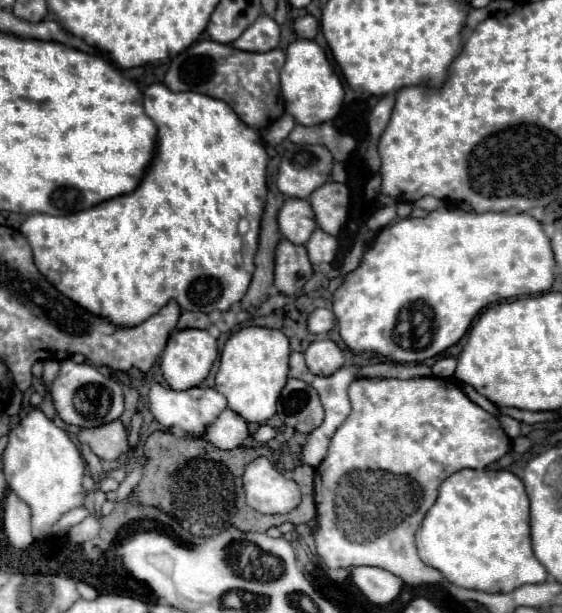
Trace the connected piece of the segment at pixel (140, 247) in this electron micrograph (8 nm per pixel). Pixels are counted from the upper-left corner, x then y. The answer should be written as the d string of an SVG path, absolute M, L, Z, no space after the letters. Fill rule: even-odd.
M151 84L145 92L143 92L143 106L145 112L149 114L149 118L157 124L159 134L157 134L157 152L155 158L145 174L145 178L141 180L139 188L131 194L113 198L109 202L103 202L101 206L77 212L77 214L69 214L69 216L49 216L49 214L31 214L23 224L21 224L21 234L25 234L25 238L31 244L33 256L35 256L35 264L39 268L39 272L61 292L65 294L69 300L77 302L79 306L83 306L85 310L89 310L95 316L101 316L105 320L109 320L113 326L119 328L133 328L139 326L141 322L145 322L149 316L157 314L157 310L161 310L169 300L175 300L181 310L187 312L213 312L213 310L221 310L227 312L233 304L237 304L253 278L255 272L255 254L259 248L259 222L267 204L267 180L265 180L265 170L267 170L267 162L269 156L265 152L261 134L253 128L249 128L247 124L243 124L237 114L231 110L231 106L227 106L223 100L205 96L205 94L193 94L193 92L185 92L185 94L173 94L169 92L169 88L165 88L163 84ZM241 218L247 218L251 222L251 232L243 238L237 232L237 224Z

